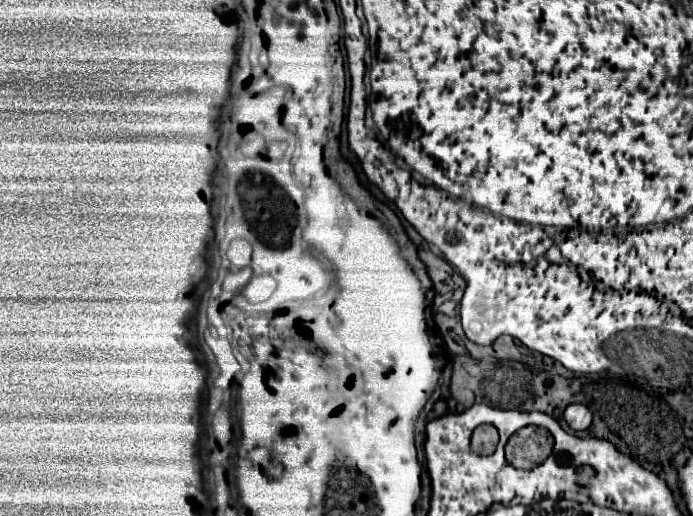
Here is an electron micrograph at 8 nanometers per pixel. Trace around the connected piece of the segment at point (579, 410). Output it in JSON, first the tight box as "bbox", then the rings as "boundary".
{"bbox":[563,403,591,431],"boundary":[[[577,403],[569,405],[563,417],[573,431],[585,431],[591,425],[591,411],[585,405],[577,405]]]}

